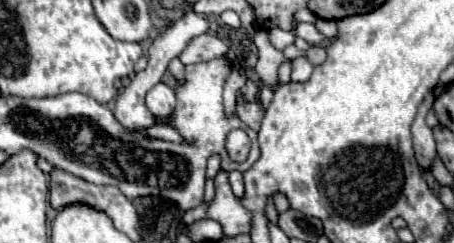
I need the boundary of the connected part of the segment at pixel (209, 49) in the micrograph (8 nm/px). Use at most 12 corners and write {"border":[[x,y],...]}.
{"border":[[203,33],[179,55],[183,65],[211,61],[229,51],[217,35]]}

